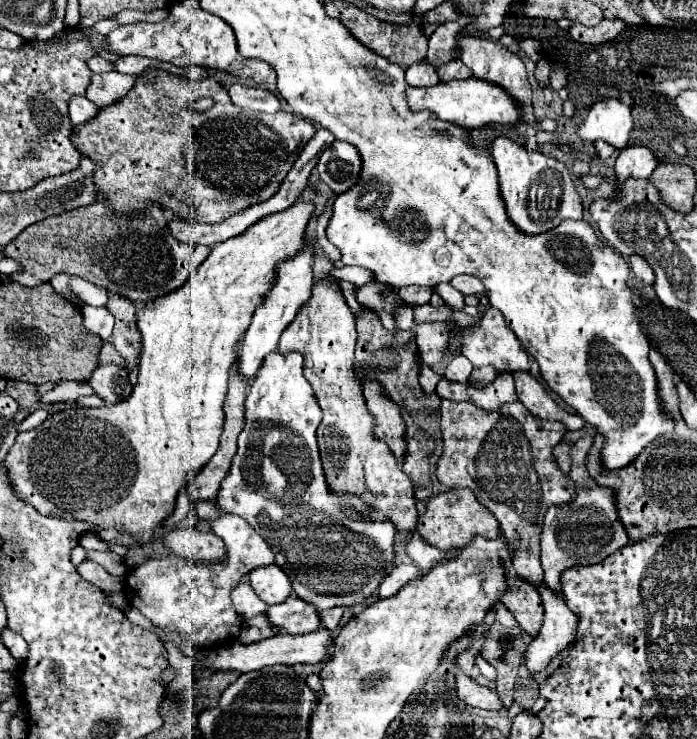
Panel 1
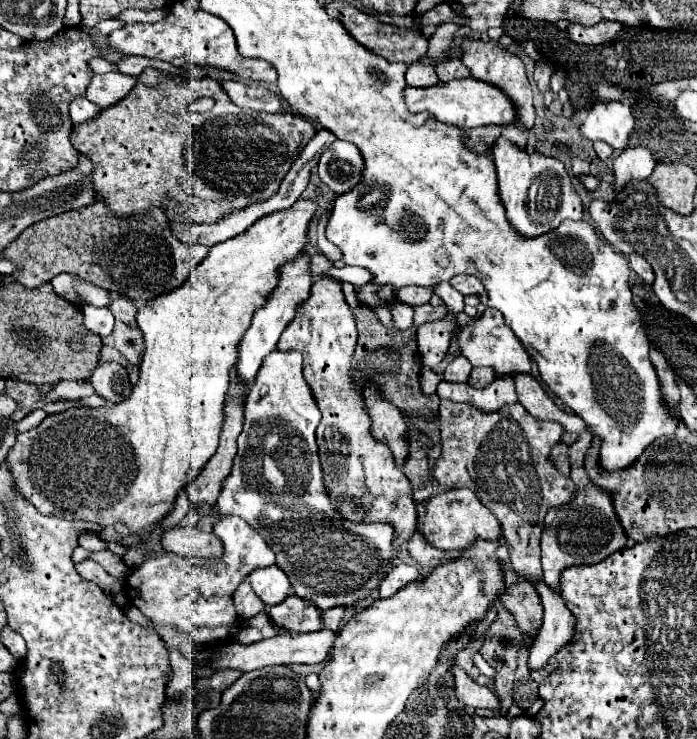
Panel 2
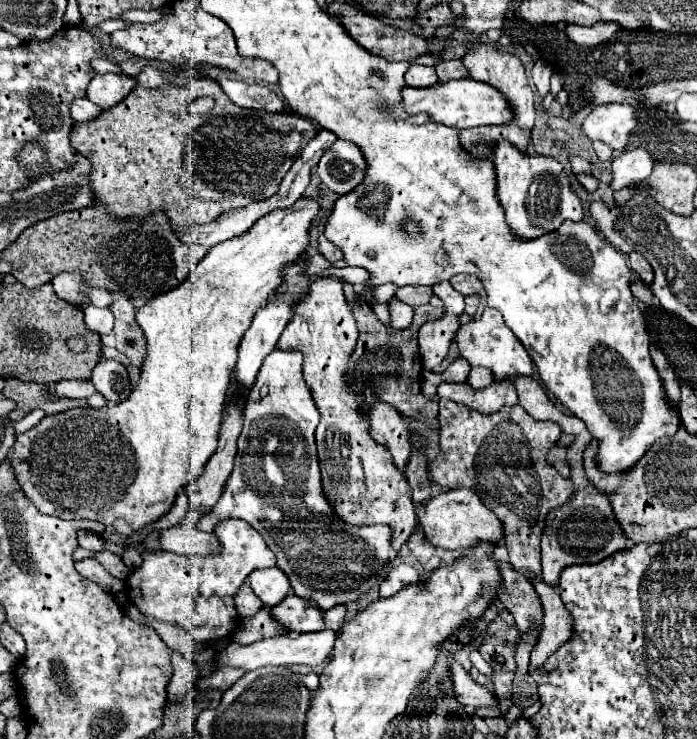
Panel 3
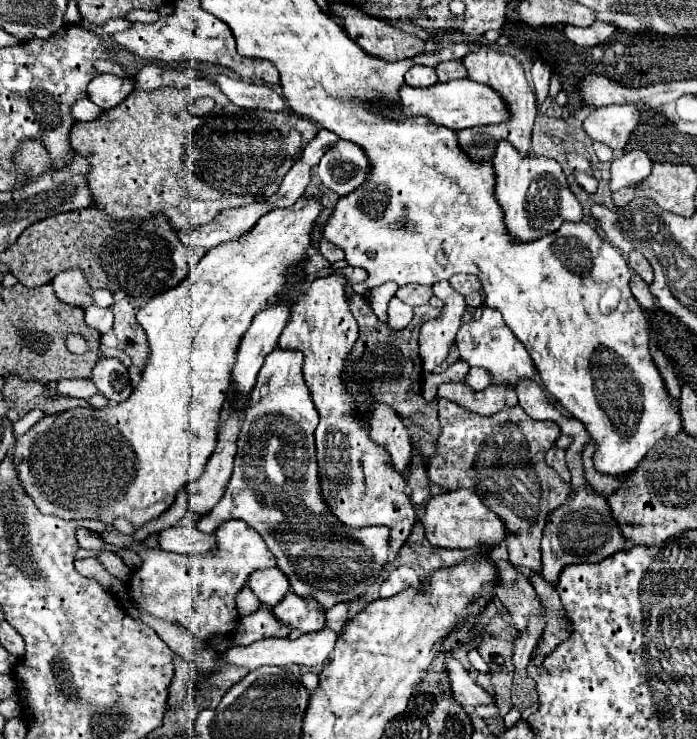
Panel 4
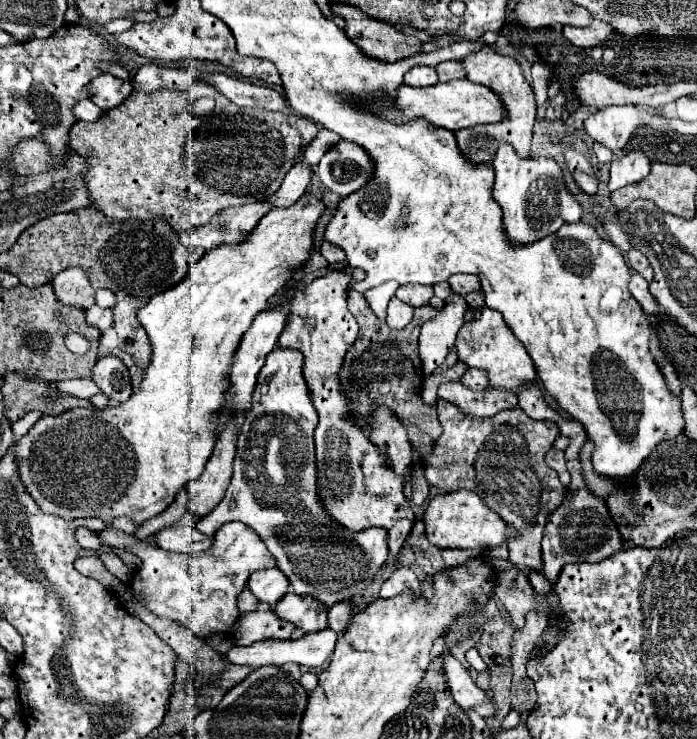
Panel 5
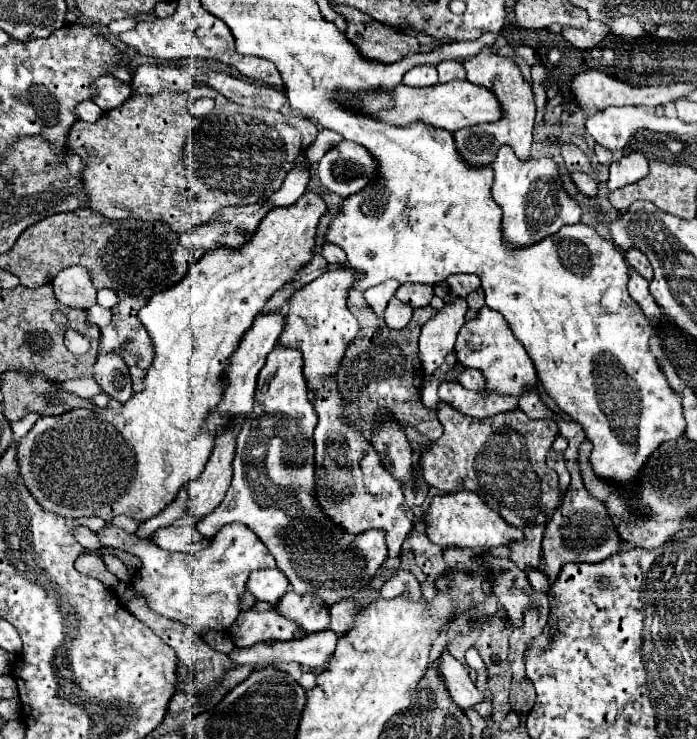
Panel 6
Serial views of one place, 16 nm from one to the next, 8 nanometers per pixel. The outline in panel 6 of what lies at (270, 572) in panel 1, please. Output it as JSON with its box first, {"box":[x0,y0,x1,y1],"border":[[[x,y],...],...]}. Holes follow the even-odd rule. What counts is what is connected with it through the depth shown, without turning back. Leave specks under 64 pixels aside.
{"box":[246,568,288,604],"border":[[[274,568],[274,570],[256,570],[256,572],[250,574],[246,588],[256,600],[276,604],[288,592],[288,580],[278,568]]]}

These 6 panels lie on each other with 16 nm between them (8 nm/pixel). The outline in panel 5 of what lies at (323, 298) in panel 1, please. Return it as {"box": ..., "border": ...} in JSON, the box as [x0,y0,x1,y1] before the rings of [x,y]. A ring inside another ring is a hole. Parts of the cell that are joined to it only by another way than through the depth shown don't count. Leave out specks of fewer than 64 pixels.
{"box":[278,268,414,566],"border":[[[340,268],[330,270],[300,288],[288,302],[288,324],[284,326],[278,344],[282,348],[296,348],[304,354],[304,378],[314,394],[312,404],[320,416],[314,430],[320,502],[324,504],[326,512],[350,532],[386,528],[392,556],[386,566],[398,566],[396,556],[414,526],[414,512],[406,502],[402,478],[398,478],[386,466],[386,456],[346,416],[350,400],[340,392],[338,382],[338,370],[342,368],[344,354],[354,344],[358,334],[358,322],[346,306],[350,286],[352,276]]]}

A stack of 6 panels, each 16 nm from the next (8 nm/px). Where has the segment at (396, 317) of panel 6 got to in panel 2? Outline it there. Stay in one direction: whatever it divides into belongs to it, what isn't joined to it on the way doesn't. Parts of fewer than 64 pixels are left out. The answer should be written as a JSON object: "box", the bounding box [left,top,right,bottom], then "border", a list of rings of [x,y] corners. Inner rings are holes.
{"box":[390,301,413,330],"border":[[[396,301],[390,308],[390,314],[392,314],[392,324],[394,328],[398,330],[405,330],[413,324],[413,307]]]}

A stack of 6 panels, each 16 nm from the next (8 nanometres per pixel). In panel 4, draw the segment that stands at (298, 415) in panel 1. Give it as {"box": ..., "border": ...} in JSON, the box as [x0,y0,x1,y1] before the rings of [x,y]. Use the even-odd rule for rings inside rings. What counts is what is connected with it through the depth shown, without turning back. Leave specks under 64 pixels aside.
{"box":[198,348,390,608],"border":[[[276,348],[274,352],[268,354],[268,358],[264,362],[264,368],[260,370],[260,376],[256,380],[256,392],[252,392],[252,408],[248,408],[248,412],[244,412],[244,426],[242,426],[242,432],[238,436],[238,452],[236,452],[236,458],[234,458],[234,472],[232,472],[230,484],[226,488],[226,494],[220,500],[220,504],[216,504],[216,508],[208,516],[202,516],[198,520],[198,530],[200,532],[206,532],[206,534],[214,534],[216,528],[222,522],[228,522],[228,520],[244,520],[268,544],[268,550],[274,554],[278,568],[290,578],[292,590],[298,596],[312,596],[324,608],[332,608],[338,602],[352,602],[352,600],[356,600],[362,592],[366,592],[376,582],[376,576],[388,564],[390,548],[388,548],[388,528],[372,526],[372,528],[362,528],[360,532],[352,532],[352,528],[344,528],[344,524],[336,524],[336,520],[332,520],[332,516],[328,516],[328,508],[326,508],[324,500],[320,500],[320,484],[318,484],[318,468],[316,468],[316,446],[314,446],[314,430],[316,430],[316,424],[318,424],[318,412],[316,412],[314,404],[312,404],[310,390],[308,390],[308,386],[306,386],[306,382],[302,378],[302,356],[300,356],[300,352]]]}

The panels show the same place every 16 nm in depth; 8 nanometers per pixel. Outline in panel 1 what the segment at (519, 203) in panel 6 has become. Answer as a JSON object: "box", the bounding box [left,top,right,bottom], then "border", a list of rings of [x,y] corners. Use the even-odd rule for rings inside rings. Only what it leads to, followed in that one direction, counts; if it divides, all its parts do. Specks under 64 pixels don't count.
{"box":[492,138,582,236],"border":[[[508,138],[494,140],[492,158],[498,170],[500,196],[516,230],[528,236],[536,236],[556,228],[566,218],[582,218],[582,200],[572,184],[568,168],[560,160],[544,156],[538,150],[528,150],[526,146],[520,146]]]}

